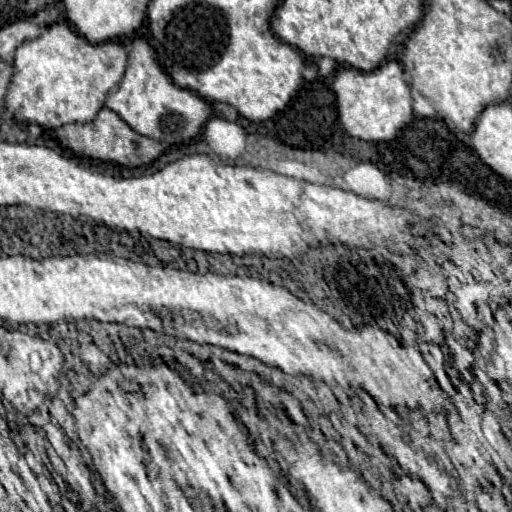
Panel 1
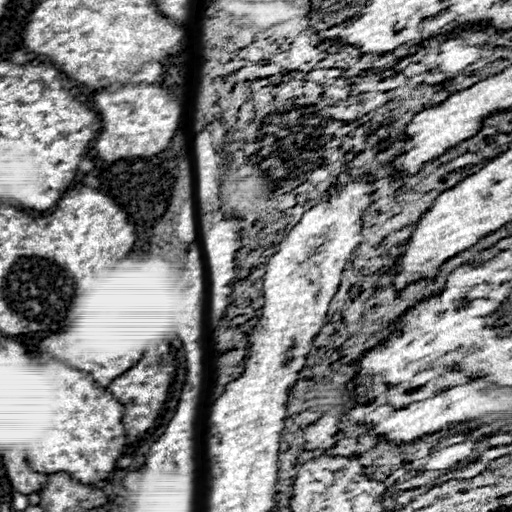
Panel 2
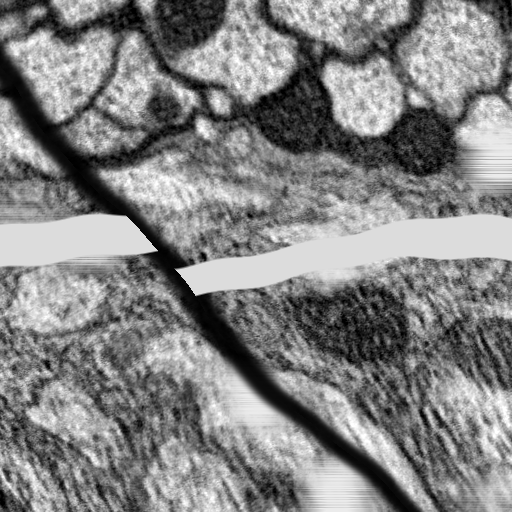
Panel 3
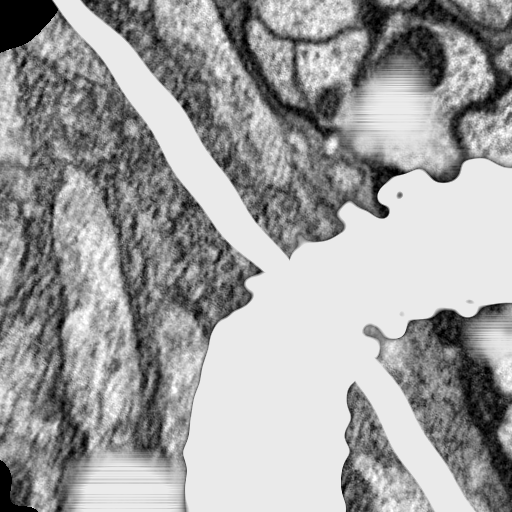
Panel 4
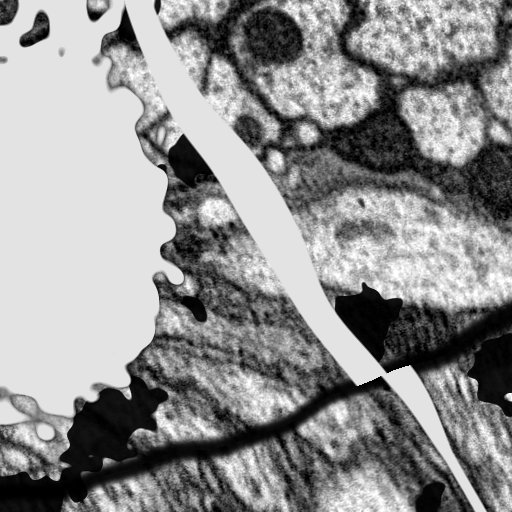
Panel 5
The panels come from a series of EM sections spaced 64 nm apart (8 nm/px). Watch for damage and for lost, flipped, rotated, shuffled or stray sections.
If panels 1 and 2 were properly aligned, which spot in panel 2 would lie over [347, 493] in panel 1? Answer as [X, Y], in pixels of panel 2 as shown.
[489, 192]

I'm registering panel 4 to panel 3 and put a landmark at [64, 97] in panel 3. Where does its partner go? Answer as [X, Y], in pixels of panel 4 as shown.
[287, 15]

